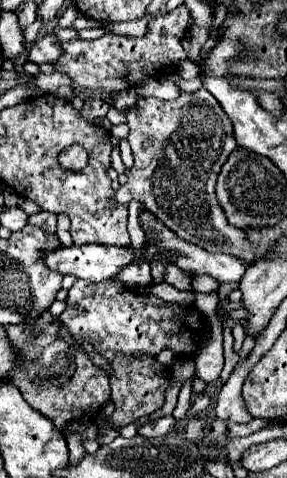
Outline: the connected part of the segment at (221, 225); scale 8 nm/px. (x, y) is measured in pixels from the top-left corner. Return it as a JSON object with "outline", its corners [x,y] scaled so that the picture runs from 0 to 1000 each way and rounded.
{"outline":[[[714,182],[679,195],[631,190],[603,211],[484,203],[470,224],[443,232],[443,262],[456,270],[443,295],[470,345],[449,358],[449,379],[394,404],[387,425],[449,429],[470,416],[631,500],[742,529],[791,529],[840,546],[875,546],[875,508],[840,479],[798,471],[749,412],[756,366],[798,320],[826,308],[805,249],[763,211]]]}

